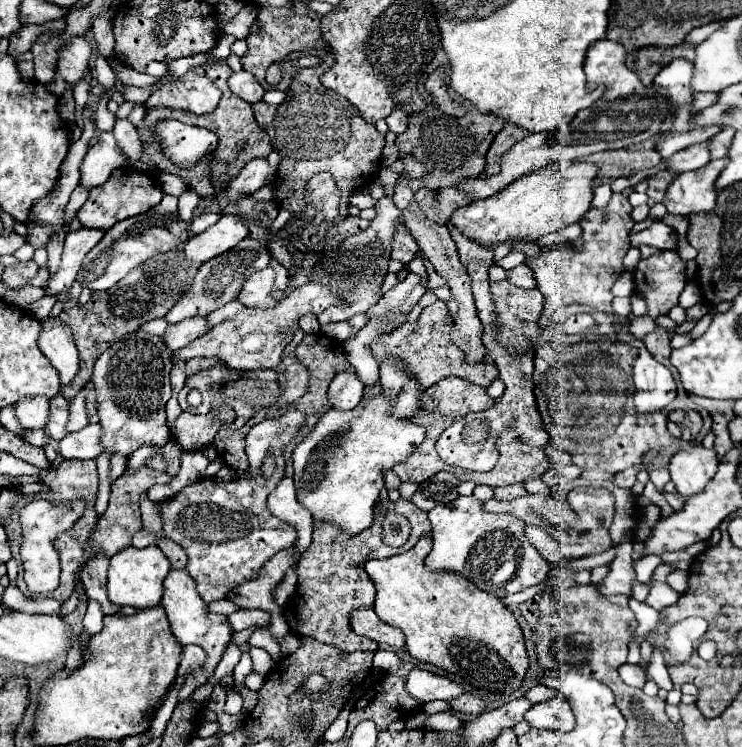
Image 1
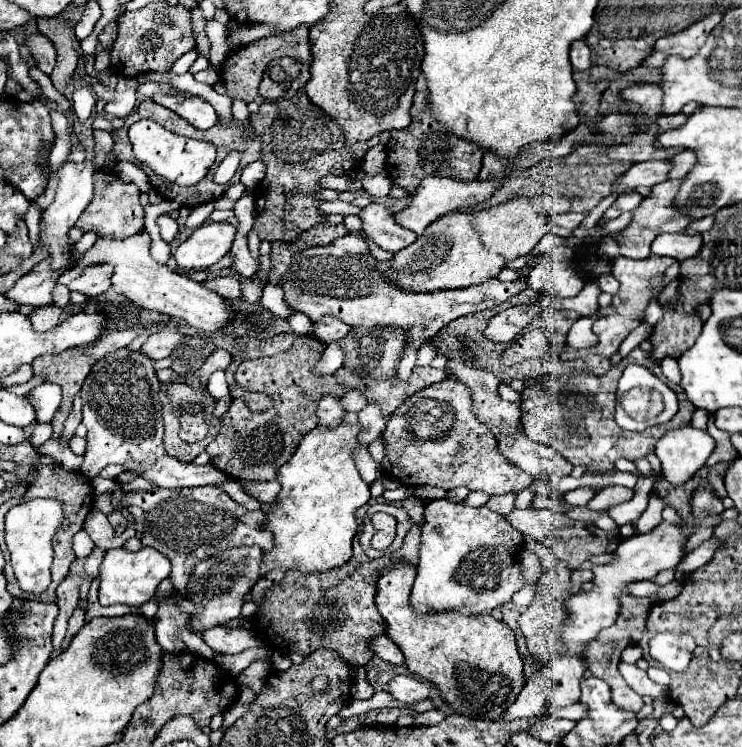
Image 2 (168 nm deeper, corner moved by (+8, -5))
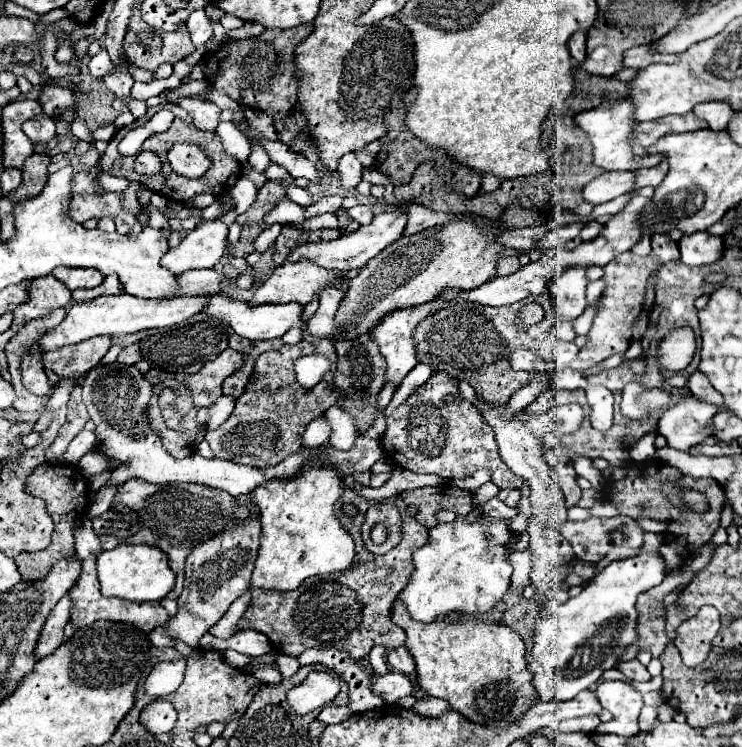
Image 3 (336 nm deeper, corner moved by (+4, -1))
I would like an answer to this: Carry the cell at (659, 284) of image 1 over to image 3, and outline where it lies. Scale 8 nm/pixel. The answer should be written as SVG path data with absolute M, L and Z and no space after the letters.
M653 235L651 247L653 249L647 257L639 257L635 253L623 253L603 267L605 273L601 279L605 281L605 291L601 293L599 311L595 315L591 331L587 333L587 345L585 345L587 349L593 349L601 361L611 355L625 353L629 349L631 327L635 317L642 311L649 275L667 261L679 261L679 247L669 235Z

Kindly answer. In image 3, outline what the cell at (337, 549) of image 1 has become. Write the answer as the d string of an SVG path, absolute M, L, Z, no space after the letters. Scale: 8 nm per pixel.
M345 487L343 504L357 505L359 513L353 519L338 516L342 525L347 527L355 541L355 561L347 571L337 573L335 581L315 581L309 577L295 591L265 591L251 589L251 603L247 605L243 617L237 623L237 629L255 629L265 633L275 651L291 657L299 657L305 649L339 649L345 651L351 659L361 661L369 655L375 645L383 645L387 649L401 647L405 643L405 633L391 621L391 605L397 599L401 587L409 581L413 573L411 555L415 549L423 547L429 539L429 529L407 515L406 504L400 496L389 499L389 503L397 505L401 514L401 541L385 555L369 553L361 539L361 525L365 511L371 501L365 501L353 490Z

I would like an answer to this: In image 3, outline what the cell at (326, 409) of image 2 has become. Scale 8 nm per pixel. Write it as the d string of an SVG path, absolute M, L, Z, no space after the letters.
M325 417L313 419L313 423L309 423L309 427L305 427L301 445L303 447L323 447L329 441L329 433L331 433L331 427L327 425Z

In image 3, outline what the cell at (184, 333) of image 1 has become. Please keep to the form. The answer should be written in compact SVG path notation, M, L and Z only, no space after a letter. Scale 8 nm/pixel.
M133 343L133 345L125 347L119 353L119 357L117 357L119 365L135 365L137 361L141 361L141 347L139 347L139 343Z

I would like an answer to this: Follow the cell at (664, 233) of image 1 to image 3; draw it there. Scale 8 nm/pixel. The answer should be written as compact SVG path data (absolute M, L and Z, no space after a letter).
M693 233L679 239L681 261L689 267L711 265L723 257L725 237L715 237L709 233Z

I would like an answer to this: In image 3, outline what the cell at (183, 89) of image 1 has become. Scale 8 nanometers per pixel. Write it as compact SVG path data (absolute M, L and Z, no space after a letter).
M183 97L177 101L179 107L183 107L191 119L193 119L193 125L201 131L215 131L217 125L219 125L219 115L221 115L221 109L211 103L211 101L199 101L199 99L191 99L191 97Z

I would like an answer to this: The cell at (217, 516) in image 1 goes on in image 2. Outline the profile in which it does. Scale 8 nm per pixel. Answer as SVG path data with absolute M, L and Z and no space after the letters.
M213 485L205 487L187 487L187 489L153 489L153 491L137 491L125 493L121 497L121 505L139 505L145 511L145 531L143 545L157 549L163 553L171 565L171 583L175 591L187 597L189 573L197 563L219 555L221 551L235 547L253 547L257 545L261 551L273 549L273 533L267 529L267 519L263 509L249 511L247 507L233 501L225 491Z

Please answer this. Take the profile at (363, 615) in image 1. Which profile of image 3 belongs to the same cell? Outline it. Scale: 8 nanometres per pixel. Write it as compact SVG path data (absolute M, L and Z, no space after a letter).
M399 647L399 649L393 649L389 655L387 655L387 663L391 665L393 671L399 671L403 675L409 675L415 671L415 661L413 657L409 655L409 651L405 647Z

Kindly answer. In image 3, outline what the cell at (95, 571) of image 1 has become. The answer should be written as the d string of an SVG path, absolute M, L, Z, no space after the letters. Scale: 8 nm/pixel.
M95 555L87 557L83 561L83 571L81 577L77 581L77 585L69 591L69 597L73 601L73 609L71 609L71 623L79 629L85 625L91 625L93 621L105 619L105 621L115 621L115 623L131 623L135 625L139 631L143 633L151 633L155 627L163 625L169 619L169 613L159 605L159 603L129 603L125 599L107 599L101 595L99 591L99 579L97 579L97 571L95 571Z

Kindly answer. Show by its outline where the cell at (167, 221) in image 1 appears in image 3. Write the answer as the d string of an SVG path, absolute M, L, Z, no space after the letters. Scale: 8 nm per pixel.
M57 267L53 275L71 291L79 287L99 287L105 279L101 271L85 269L85 267Z

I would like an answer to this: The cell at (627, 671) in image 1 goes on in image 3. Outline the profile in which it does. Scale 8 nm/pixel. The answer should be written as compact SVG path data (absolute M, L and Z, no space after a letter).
M631 659L631 661L621 661L617 665L617 669L629 679L629 681L649 681L651 675L649 671L645 669L645 665L641 665L637 659Z

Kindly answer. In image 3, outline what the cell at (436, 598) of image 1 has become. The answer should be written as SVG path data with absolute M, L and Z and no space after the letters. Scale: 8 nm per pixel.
M395 601L391 619L407 635L405 647L409 649L409 653L417 663L419 687L431 697L445 699L453 711L461 713L469 721L487 727L507 727L517 719L521 719L521 715L525 715L525 711L537 703L537 691L531 683L531 673L527 671L527 661L525 661L525 643L513 629L501 623L487 623L481 619L471 619L471 621L445 619L433 623L417 623L409 617L401 601Z

